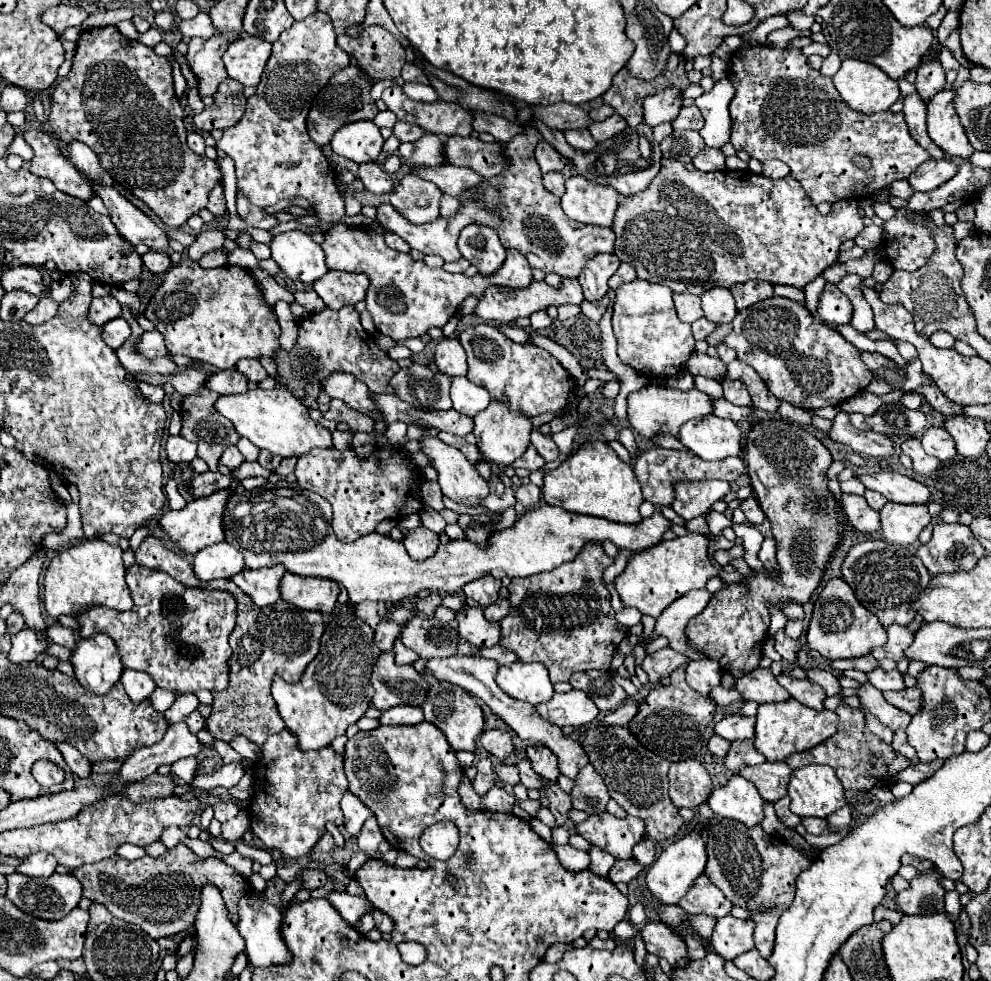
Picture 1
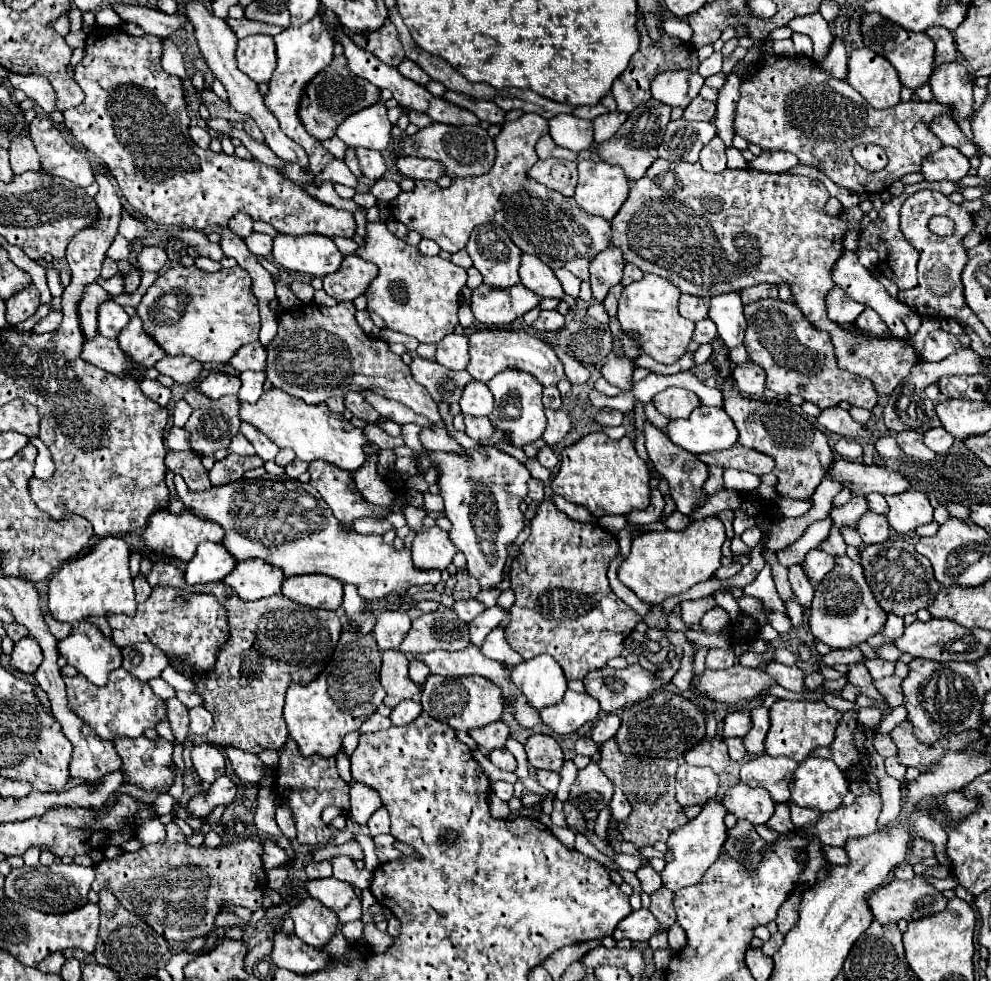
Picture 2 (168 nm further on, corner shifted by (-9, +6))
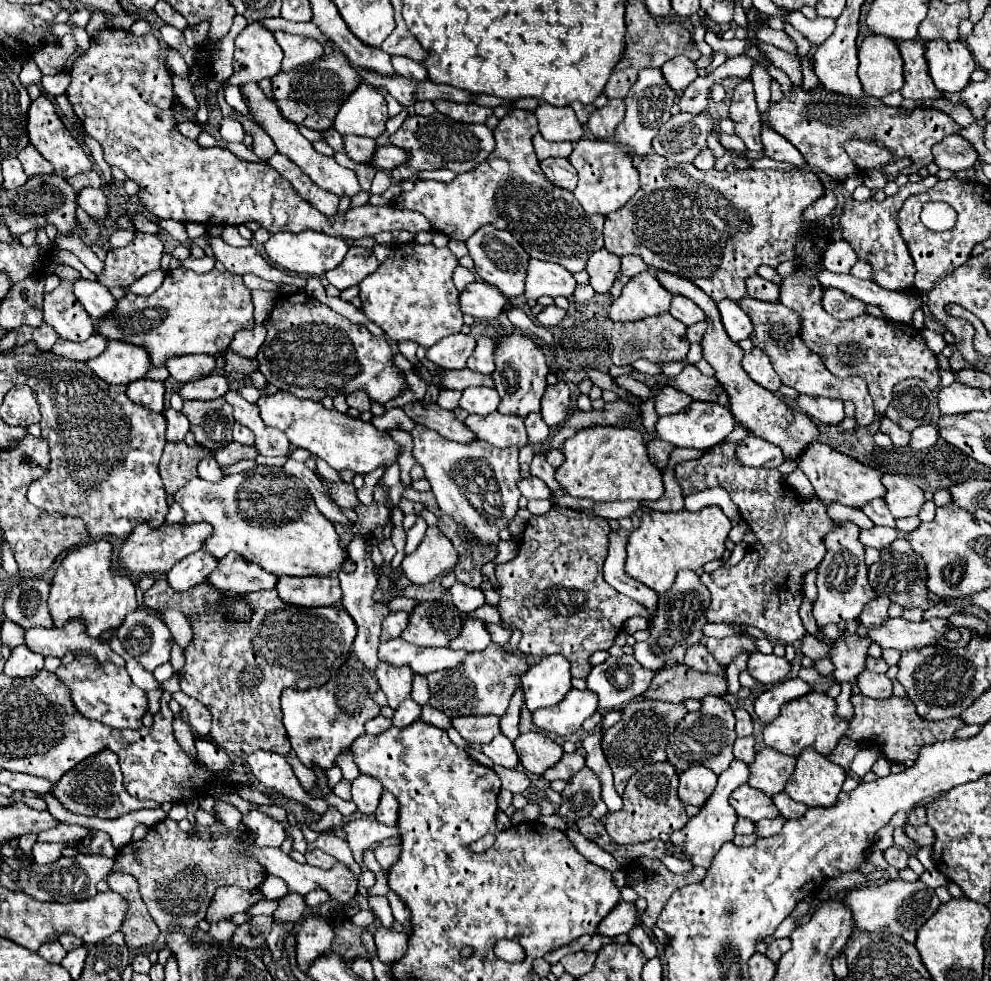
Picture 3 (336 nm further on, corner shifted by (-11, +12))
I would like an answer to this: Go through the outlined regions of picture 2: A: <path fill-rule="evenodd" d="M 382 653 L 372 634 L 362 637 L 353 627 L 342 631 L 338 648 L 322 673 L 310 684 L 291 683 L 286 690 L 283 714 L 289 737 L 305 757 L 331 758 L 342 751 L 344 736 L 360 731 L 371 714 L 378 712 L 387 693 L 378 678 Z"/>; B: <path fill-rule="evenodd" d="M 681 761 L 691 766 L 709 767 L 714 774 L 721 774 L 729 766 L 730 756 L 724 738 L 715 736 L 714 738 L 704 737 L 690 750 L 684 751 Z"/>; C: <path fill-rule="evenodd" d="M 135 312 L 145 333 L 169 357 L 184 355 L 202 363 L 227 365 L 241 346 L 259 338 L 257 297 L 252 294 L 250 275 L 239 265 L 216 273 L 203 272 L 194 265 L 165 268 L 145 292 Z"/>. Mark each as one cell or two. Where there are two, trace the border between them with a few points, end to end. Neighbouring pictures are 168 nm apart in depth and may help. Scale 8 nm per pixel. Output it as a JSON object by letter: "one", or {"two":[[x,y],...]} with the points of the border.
{"A":"one","B":"one","C":"one"}

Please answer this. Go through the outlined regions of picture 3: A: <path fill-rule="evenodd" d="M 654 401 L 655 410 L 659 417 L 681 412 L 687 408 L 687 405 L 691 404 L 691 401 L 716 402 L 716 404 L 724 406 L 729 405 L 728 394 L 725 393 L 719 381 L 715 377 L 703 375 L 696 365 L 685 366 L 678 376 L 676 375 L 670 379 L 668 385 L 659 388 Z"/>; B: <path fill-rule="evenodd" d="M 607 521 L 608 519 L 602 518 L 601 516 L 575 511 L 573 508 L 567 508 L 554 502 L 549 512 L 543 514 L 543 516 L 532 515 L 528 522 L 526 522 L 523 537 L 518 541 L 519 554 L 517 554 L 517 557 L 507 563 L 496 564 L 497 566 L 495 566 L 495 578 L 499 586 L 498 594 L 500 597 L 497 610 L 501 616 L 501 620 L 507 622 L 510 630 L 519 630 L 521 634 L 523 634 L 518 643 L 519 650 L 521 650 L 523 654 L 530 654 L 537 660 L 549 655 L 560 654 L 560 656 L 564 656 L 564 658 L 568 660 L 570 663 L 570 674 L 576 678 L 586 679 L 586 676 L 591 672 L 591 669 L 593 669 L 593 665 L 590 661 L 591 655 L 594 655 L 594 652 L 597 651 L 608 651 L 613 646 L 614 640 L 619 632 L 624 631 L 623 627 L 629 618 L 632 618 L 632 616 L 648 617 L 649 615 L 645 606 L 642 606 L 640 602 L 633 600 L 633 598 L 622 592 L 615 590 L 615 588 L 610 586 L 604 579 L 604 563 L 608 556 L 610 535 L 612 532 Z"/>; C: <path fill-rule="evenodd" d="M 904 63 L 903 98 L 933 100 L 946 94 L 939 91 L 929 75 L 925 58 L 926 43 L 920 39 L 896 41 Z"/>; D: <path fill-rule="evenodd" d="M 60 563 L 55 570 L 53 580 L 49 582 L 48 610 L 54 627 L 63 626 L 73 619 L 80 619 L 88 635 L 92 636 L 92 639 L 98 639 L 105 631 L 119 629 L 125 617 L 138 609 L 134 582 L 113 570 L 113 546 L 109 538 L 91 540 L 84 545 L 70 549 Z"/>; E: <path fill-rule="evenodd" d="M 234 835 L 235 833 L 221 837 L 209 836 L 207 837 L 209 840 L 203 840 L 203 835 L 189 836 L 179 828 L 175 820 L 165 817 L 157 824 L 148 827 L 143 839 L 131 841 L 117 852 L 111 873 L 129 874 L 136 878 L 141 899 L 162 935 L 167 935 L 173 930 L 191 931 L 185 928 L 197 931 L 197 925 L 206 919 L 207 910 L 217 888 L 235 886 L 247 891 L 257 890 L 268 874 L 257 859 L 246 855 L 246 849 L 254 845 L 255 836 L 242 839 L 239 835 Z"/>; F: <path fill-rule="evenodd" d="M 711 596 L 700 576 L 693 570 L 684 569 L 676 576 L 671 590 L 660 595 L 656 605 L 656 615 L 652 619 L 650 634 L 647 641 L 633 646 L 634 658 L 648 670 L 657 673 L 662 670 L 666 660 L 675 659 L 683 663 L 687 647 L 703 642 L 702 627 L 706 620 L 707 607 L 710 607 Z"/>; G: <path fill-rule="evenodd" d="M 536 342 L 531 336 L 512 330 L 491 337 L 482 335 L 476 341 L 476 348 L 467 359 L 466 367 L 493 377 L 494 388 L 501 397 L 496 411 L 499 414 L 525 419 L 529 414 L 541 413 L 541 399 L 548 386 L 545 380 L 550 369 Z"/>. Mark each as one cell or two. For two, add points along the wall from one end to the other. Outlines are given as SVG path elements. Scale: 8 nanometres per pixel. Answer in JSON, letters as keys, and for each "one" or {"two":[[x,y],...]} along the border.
{"A":{"two":[[668,385],[676,387],[687,394],[692,400]]},"B":"one","C":"one","D":"one","E":"one","F":"one","G":{"two":[[498,335],[499,342],[494,356],[495,366],[494,370],[489,374]]}}

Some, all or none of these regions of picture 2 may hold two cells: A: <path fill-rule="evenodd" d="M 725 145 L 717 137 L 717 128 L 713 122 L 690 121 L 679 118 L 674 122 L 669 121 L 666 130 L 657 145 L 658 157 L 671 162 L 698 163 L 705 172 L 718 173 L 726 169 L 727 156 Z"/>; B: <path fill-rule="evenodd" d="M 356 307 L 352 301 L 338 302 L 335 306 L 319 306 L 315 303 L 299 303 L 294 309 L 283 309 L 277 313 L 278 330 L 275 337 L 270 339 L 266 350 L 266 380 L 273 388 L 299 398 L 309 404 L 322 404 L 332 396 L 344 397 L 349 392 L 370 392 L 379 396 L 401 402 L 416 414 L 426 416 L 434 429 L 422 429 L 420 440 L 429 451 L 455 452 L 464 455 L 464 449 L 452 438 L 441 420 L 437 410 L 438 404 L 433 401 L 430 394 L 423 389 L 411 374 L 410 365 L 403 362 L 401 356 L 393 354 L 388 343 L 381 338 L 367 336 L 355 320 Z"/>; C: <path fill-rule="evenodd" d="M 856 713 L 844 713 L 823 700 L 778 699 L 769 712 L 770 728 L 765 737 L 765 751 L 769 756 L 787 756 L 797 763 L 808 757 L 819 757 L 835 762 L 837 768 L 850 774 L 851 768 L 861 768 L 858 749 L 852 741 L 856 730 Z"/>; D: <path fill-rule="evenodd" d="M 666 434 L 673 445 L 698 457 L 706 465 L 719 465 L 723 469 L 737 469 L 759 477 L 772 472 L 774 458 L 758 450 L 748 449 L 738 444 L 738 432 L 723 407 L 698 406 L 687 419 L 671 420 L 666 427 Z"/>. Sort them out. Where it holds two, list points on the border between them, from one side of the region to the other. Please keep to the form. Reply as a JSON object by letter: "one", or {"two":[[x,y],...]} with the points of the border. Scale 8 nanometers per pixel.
{"A":{"two":[[716,134],[699,151],[698,162]]},"B":"one","C":{"two":[[844,713],[837,722],[834,737],[830,744],[818,746],[810,756]]},"D":{"two":[[737,443],[725,449],[704,452],[698,455]]}}

